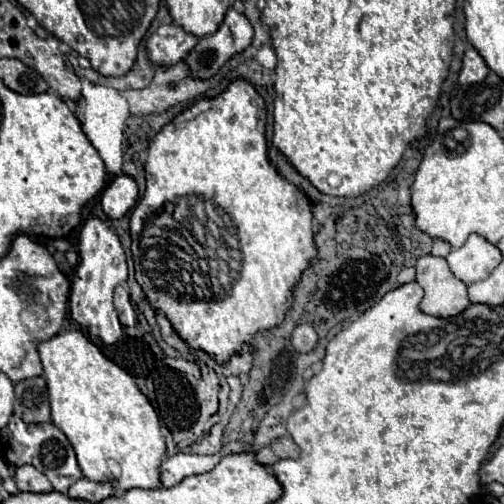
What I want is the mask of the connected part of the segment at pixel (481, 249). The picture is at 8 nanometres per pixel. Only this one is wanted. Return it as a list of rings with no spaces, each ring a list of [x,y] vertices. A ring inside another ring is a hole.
[[[474,233],[462,247],[452,249],[446,261],[452,275],[470,285],[486,279],[494,271],[494,267],[502,261],[502,255],[494,245],[486,243],[486,239]]]

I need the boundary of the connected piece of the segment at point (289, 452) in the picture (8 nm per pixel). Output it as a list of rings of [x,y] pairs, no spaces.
[[[278,437],[272,441],[272,451],[280,457],[280,459],[288,459],[288,457],[298,457],[298,445],[290,439],[290,437]]]

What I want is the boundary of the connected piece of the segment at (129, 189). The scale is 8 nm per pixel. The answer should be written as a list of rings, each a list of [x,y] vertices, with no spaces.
[[[116,175],[102,191],[102,207],[110,219],[122,217],[136,205],[138,185],[130,175]]]

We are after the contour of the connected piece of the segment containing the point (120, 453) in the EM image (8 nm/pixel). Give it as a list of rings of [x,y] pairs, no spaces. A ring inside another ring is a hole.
[[[80,329],[62,331],[48,341],[42,341],[38,345],[38,353],[44,365],[52,423],[70,439],[84,477],[92,481],[110,481],[114,485],[115,495],[122,495],[132,487],[158,489],[158,467],[164,459],[166,445],[160,433],[158,415],[148,397],[136,387],[134,379],[114,361],[110,361]]]

